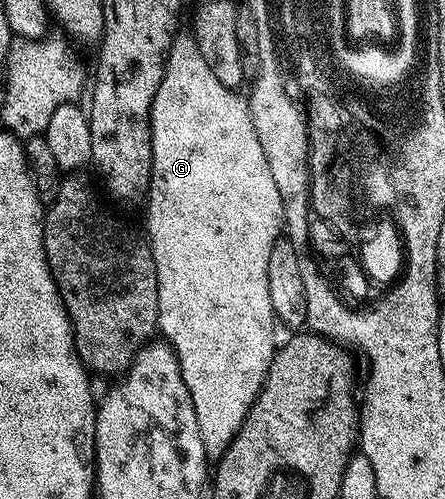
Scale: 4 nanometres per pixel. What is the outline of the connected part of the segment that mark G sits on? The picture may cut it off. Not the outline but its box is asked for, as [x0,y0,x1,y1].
[146,36,286,463]

